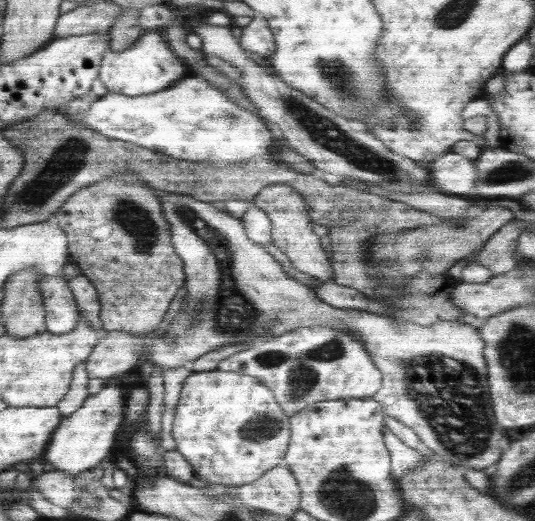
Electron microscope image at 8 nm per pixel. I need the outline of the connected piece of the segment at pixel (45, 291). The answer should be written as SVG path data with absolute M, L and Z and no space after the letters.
M44 276L39 288L45 303L47 331L56 335L75 331L80 315L69 283L59 276Z

